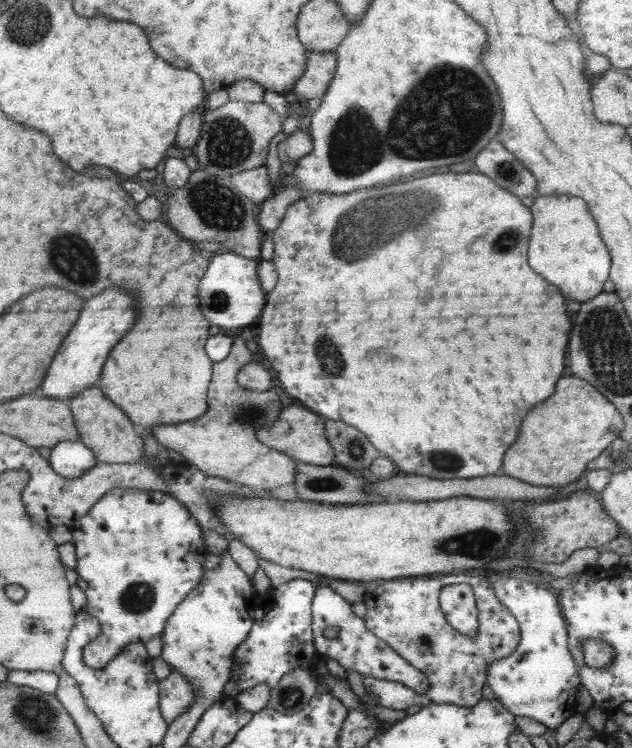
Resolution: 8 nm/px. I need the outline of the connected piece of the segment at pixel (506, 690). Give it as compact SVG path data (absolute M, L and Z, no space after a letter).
M498 578L491 587L519 622L521 639L516 652L488 665L486 685L514 716L528 716L555 729L577 712L576 692L581 685L576 661L567 648L567 626L558 598L546 586L532 584L530 578L528 582Z

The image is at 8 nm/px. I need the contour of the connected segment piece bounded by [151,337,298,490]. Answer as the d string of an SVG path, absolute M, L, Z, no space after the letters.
M236 338L228 356L220 362L214 362L206 414L176 426L156 425L151 431L162 448L179 452L186 464L197 466L206 475L222 477L231 483L256 490L272 490L293 484L298 467L295 459L262 444L256 438L259 428L273 425L279 419L279 412L285 405L272 391L254 392L237 383L238 371L252 360L252 352L246 346L246 341L245 338Z

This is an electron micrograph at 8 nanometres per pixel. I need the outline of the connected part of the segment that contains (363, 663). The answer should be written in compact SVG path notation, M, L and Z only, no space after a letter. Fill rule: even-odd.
M329 586L316 588L311 602L311 629L313 630L313 643L315 652L323 659L335 660L345 670L353 670L362 676L372 676L376 679L397 681L404 683L416 693L426 693L428 682L426 675L414 669L391 646L374 636L365 625L364 619L356 616L351 609L351 604ZM326 626L338 626L337 637L328 638L324 635Z

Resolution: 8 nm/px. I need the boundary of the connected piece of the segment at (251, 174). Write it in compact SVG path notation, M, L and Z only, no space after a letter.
M266 164L258 168L243 170L230 176L231 183L240 194L246 196L254 204L262 204L275 193L268 177Z

